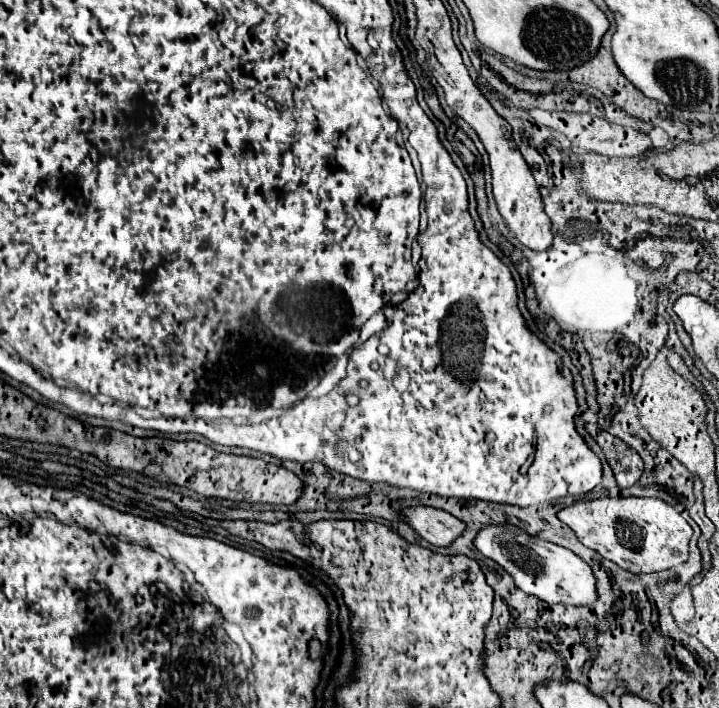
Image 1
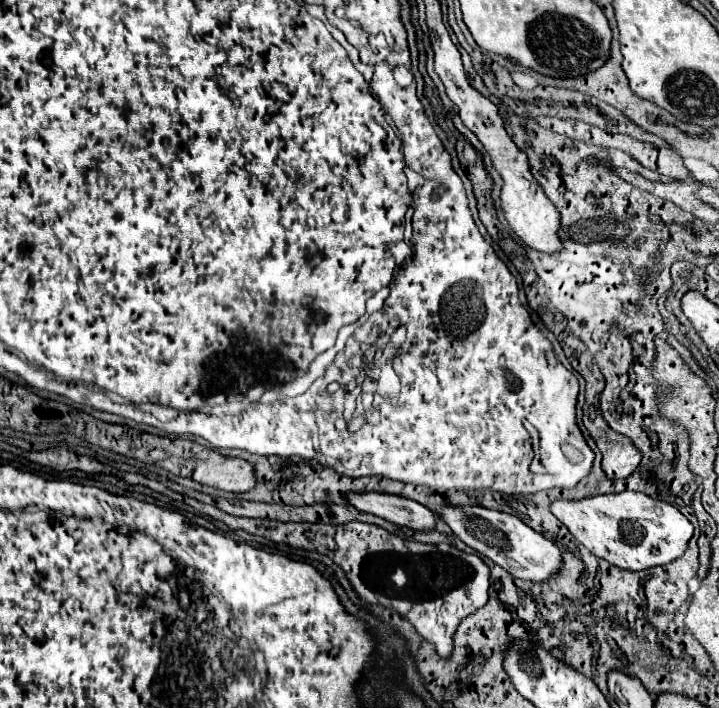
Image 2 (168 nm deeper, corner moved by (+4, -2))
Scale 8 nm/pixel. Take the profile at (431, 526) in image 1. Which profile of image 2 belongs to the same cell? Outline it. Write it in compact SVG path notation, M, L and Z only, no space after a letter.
M350 491L346 495L346 501L356 507L358 511L378 515L386 521L392 521L396 525L404 525L410 529L432 529L434 527L434 513L426 507L422 507L416 501L410 501L400 495L388 495L388 493L372 493L372 491L362 491L354 493Z

